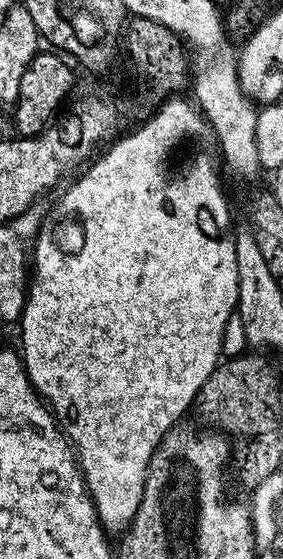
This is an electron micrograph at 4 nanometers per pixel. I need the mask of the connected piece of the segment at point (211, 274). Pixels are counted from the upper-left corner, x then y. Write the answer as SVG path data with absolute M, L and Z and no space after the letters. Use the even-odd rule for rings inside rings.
M173 96L162 101L161 110L155 111L151 116L149 114L140 125L113 142L100 155L102 158L50 208L49 215L40 219L39 233L35 238L37 247L31 250L31 281L27 286L25 310L19 319L19 327L21 326L19 353L24 361L29 383L52 410L57 425L61 427L64 437L75 451L77 465L81 467L81 476L85 479L85 488L97 508L97 517L102 527L109 532L124 531L136 516L137 507L131 503L140 495L141 488L145 484L145 469L149 467L151 443L154 441L153 429L161 425L161 427L178 425L177 414L192 407L196 394L203 388L204 381L222 361L221 345L224 344L225 334L227 335L229 330L228 318L237 308L239 273L236 264L235 230L232 225L229 227L229 202L225 199L225 190L221 187L221 174L217 171L218 141L201 110L192 101L189 102L184 102L181 96ZM173 146L189 146L189 150L193 150L193 158L180 165L174 164L169 158L169 150L173 150ZM165 162L172 165L167 170ZM160 350L174 350L173 366L168 366L164 356L157 354Z

